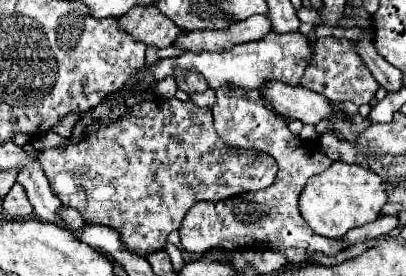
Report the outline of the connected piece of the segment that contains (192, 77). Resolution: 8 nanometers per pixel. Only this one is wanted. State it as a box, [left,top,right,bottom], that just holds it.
[177,73,209,93]

